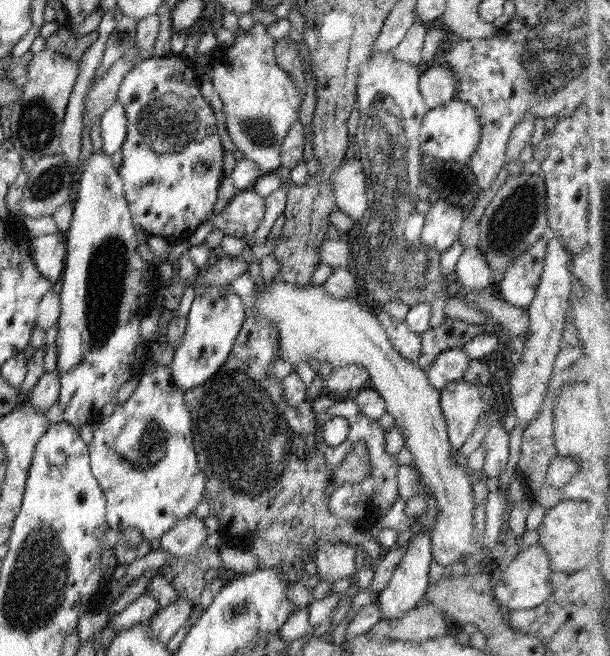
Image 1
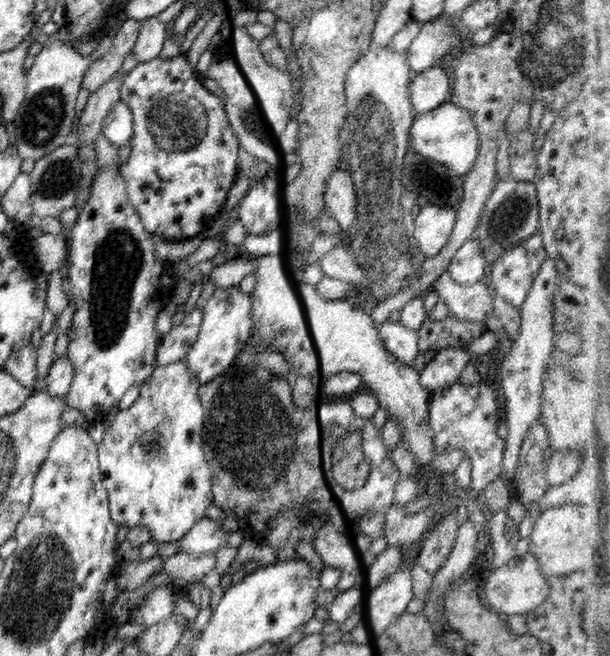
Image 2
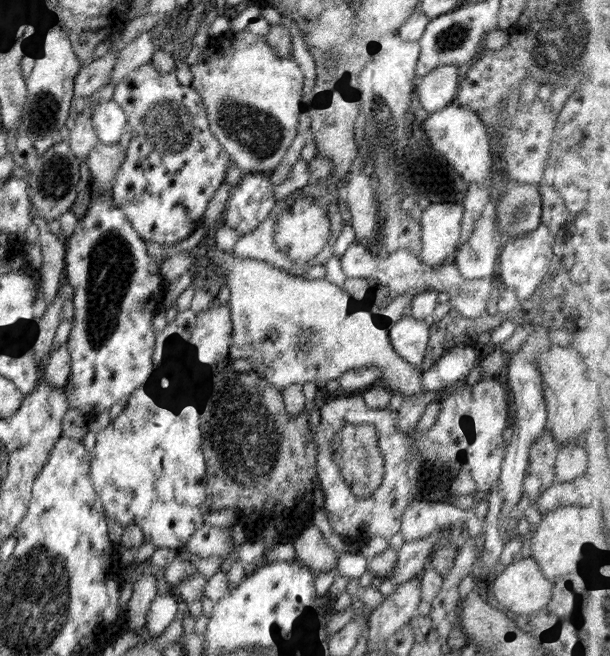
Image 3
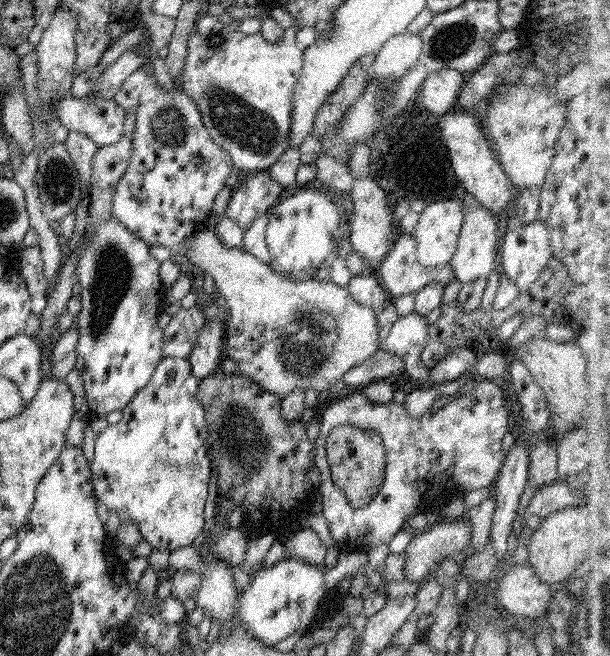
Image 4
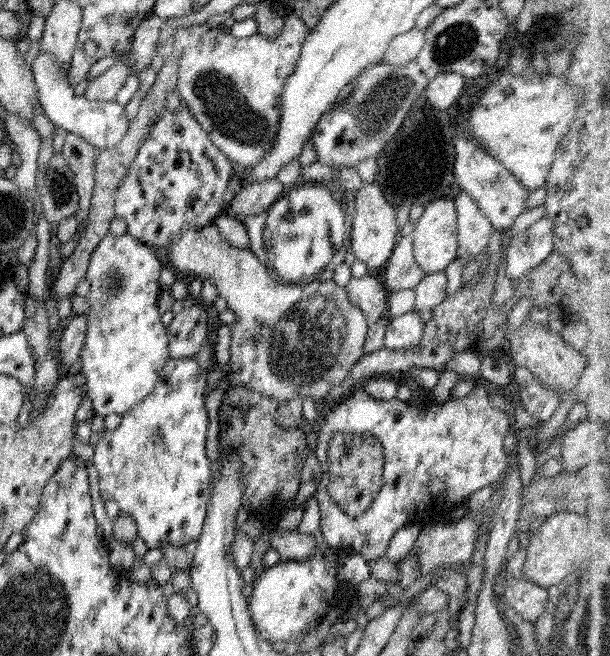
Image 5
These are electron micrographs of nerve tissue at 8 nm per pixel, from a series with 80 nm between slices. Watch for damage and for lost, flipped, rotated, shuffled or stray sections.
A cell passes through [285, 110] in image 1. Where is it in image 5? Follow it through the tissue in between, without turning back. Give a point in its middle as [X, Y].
[234, 86]

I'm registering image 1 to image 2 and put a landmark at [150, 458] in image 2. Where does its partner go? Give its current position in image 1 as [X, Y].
[143, 460]

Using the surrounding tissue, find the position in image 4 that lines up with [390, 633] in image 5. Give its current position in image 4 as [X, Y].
[390, 633]

